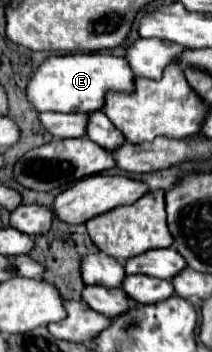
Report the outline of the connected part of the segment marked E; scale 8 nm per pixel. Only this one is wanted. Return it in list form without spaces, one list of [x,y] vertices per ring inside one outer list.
[[[112,54],[52,56],[30,78],[28,100],[38,112],[96,112],[108,92],[134,92],[134,78],[128,60]]]

